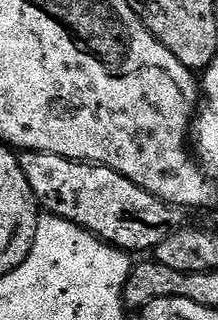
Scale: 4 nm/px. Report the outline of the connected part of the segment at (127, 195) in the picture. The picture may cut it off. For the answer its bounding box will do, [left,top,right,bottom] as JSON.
[20,150,190,252]

